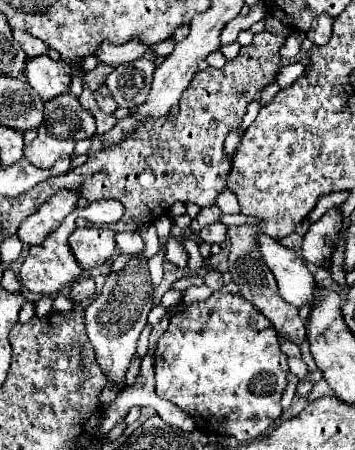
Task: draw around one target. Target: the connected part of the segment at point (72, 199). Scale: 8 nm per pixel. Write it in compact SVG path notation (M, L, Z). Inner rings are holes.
M60 190L52 198L48 198L38 212L28 216L18 228L18 236L24 244L40 244L48 234L52 234L62 220L76 208L78 190Z

